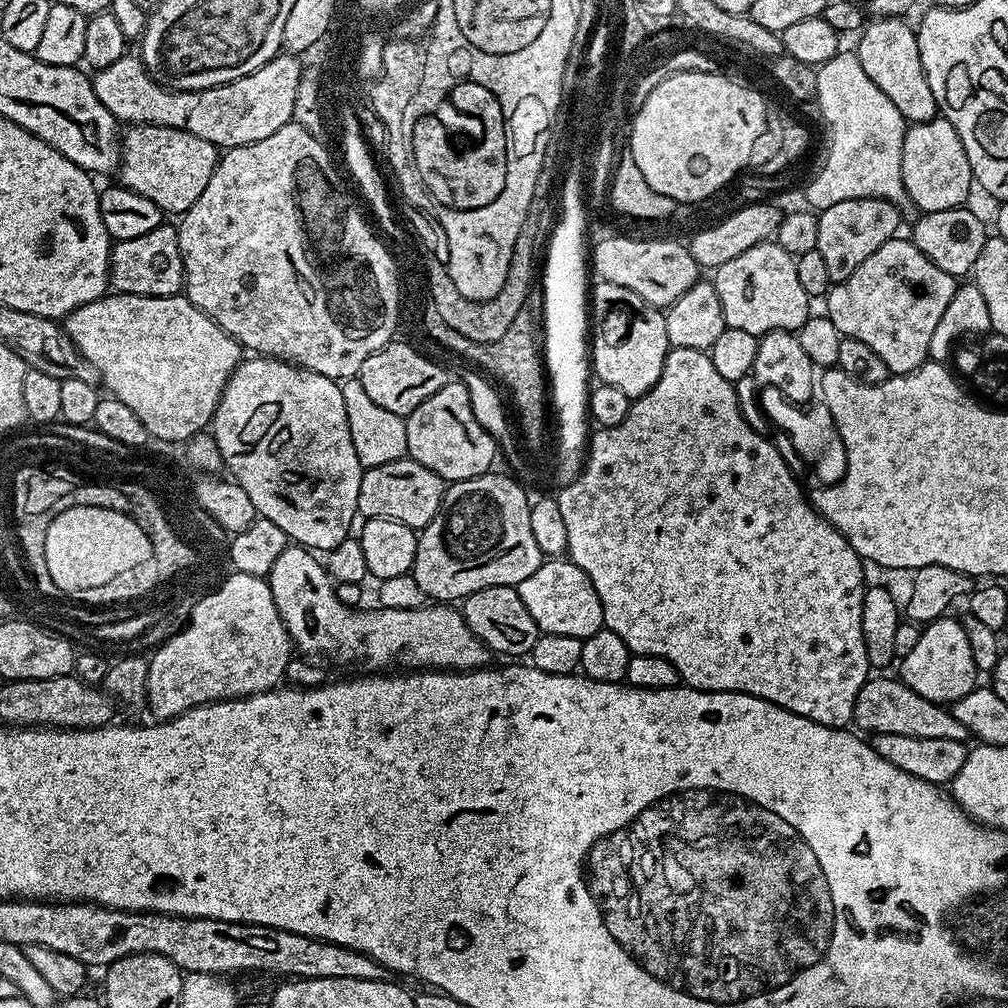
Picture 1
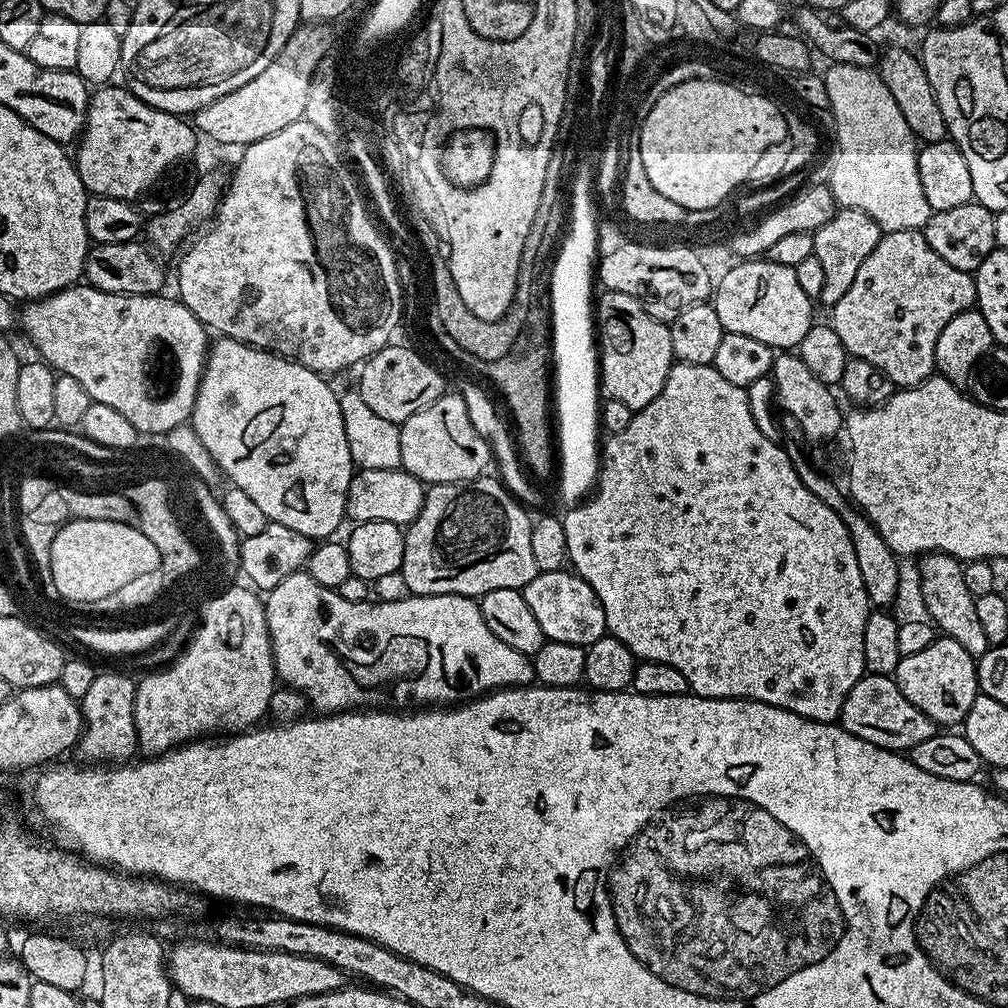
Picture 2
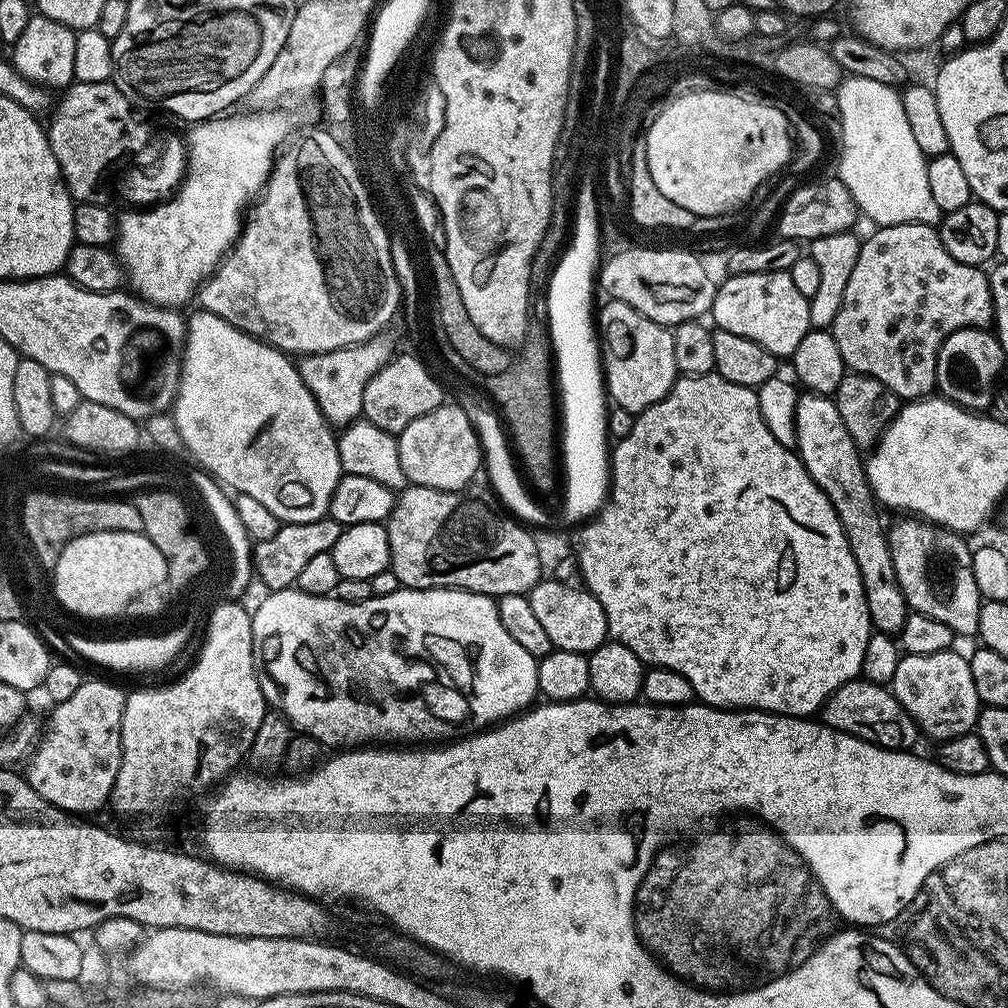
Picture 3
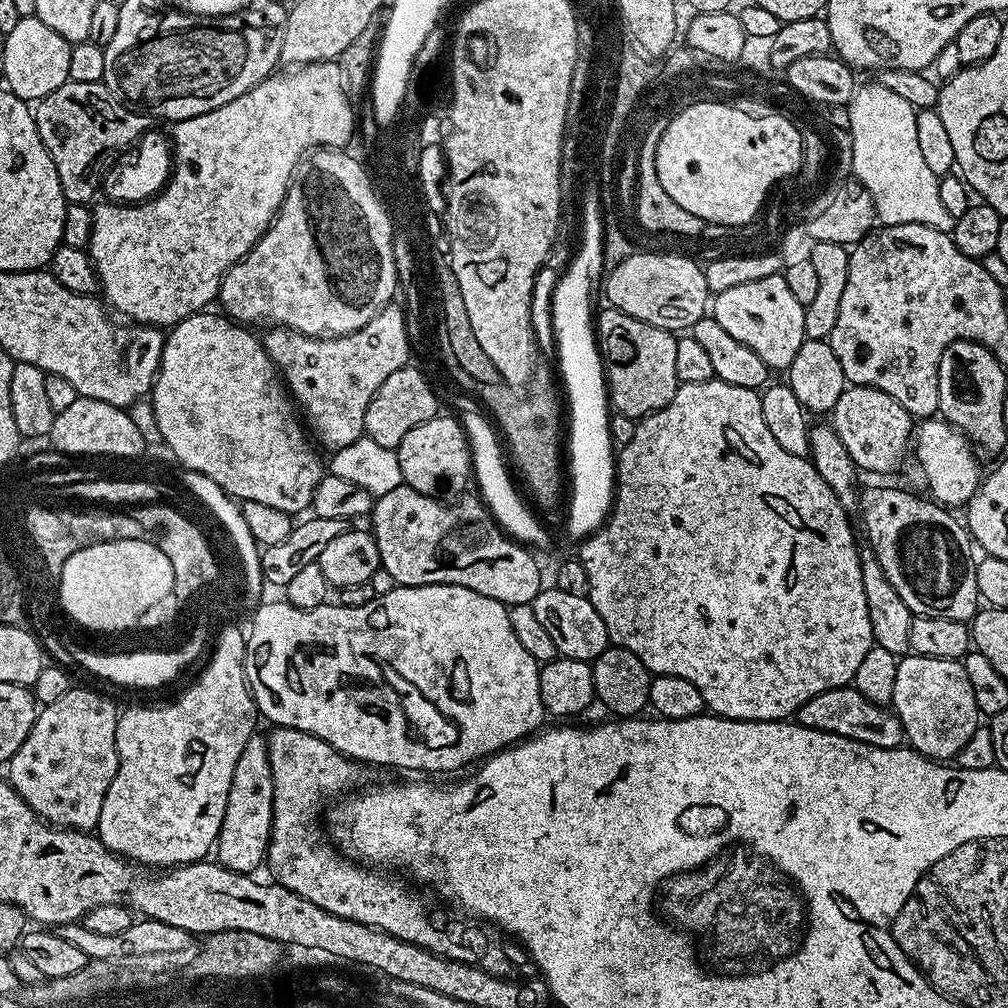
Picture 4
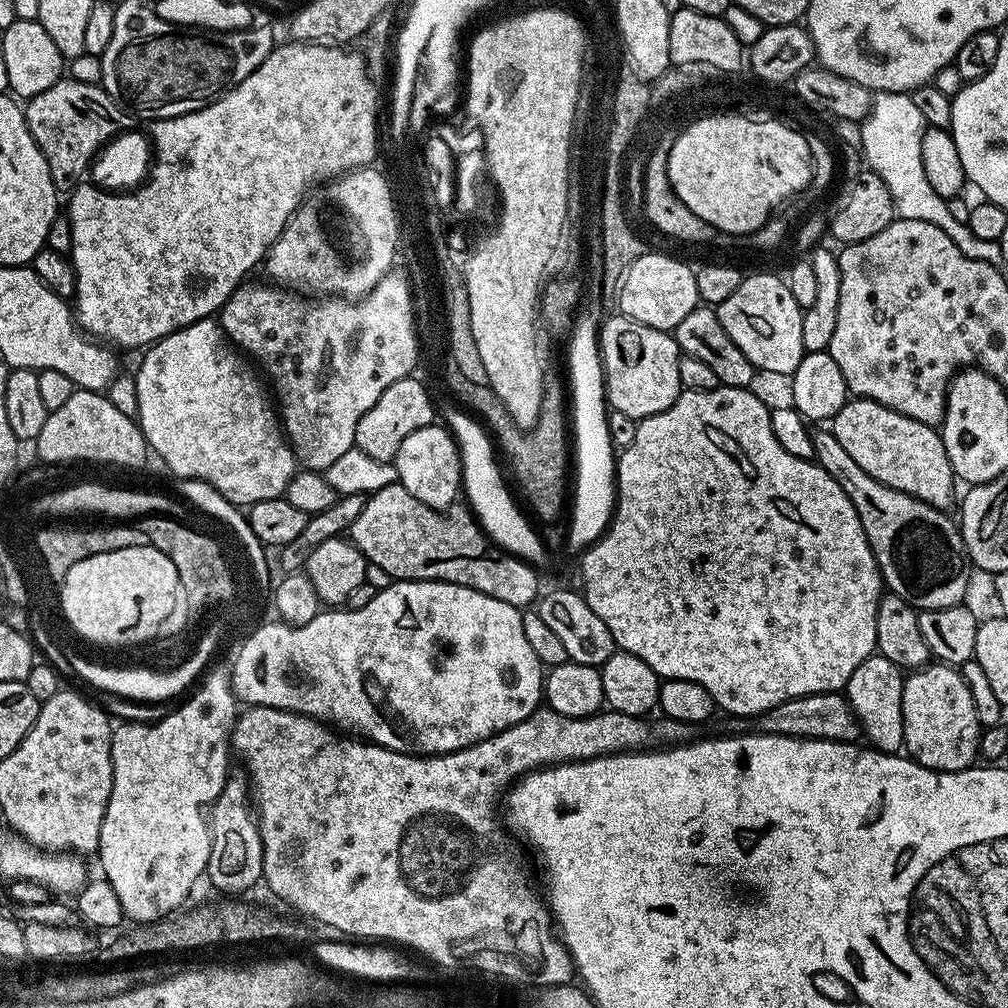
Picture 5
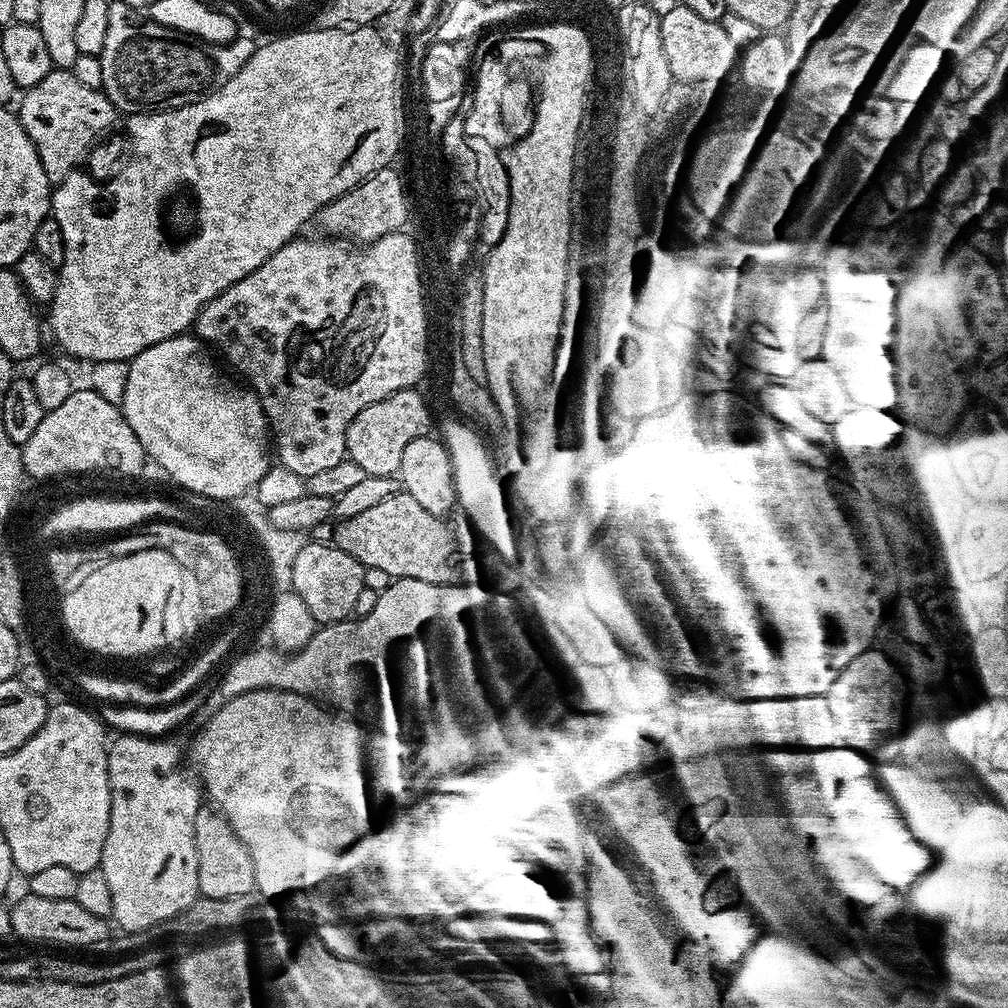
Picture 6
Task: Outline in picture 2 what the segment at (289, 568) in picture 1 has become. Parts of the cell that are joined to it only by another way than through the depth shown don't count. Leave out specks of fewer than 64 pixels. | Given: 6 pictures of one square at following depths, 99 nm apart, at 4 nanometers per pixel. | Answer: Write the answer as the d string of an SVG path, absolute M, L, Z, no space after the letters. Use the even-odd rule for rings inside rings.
M306 570L282 578L274 590L267 593L264 600L264 613L268 623L268 633L272 639L272 657L276 674L281 685L298 690L308 699L309 705L317 713L351 712L353 710L408 710L413 706L455 706L461 702L475 700L478 696L487 696L498 688L522 688L531 685L534 680L532 661L518 650L506 646L502 638L490 630L486 618L482 616L479 603L471 596L414 596L408 595L398 602L346 602L336 593L335 588L318 586Z

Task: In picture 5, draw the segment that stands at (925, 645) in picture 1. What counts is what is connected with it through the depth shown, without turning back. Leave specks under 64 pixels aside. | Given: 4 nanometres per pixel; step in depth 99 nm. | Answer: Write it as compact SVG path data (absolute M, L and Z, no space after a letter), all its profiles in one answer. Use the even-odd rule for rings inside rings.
M929 662L922 668L909 671L905 675L902 690L902 722L907 755L922 766L935 772L957 772L977 763L982 729L978 714L974 714L974 698L970 698L970 686L966 686L959 667Z

